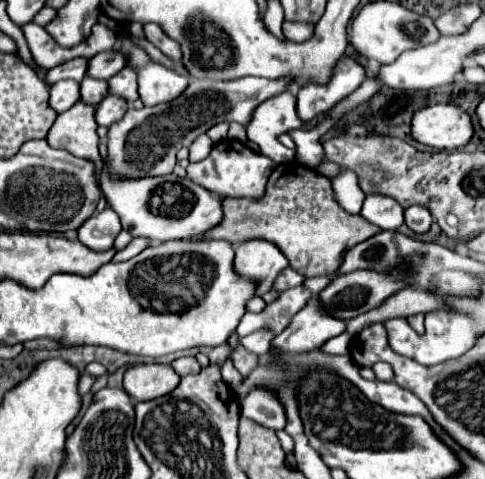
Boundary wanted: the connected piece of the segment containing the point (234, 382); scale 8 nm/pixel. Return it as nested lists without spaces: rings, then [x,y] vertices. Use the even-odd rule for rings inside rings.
[[[228,356],[225,364],[221,367],[221,375],[230,388],[240,386],[244,380],[244,377],[234,368],[230,356]]]

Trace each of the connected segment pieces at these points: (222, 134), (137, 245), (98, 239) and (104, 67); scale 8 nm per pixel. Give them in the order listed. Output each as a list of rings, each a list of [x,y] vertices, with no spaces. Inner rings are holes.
[[[219,122],[217,126],[213,126],[213,128],[207,130],[207,136],[217,144],[217,142],[221,142],[221,140],[227,138],[227,130],[229,130],[229,124],[227,122]]]
[[[133,238],[123,250],[119,250],[119,252],[113,256],[113,262],[125,262],[125,260],[133,258],[135,254],[139,254],[141,250],[145,250],[149,244],[151,244],[151,240],[147,240],[147,238]]]
[[[105,208],[99,214],[93,214],[89,220],[83,222],[83,226],[77,230],[77,238],[89,246],[95,252],[105,252],[113,248],[113,240],[121,232],[121,222],[119,216],[111,210]]]
[[[107,50],[107,52],[95,54],[89,60],[87,76],[89,78],[97,78],[97,80],[109,80],[121,68],[125,68],[125,56],[119,50]]]

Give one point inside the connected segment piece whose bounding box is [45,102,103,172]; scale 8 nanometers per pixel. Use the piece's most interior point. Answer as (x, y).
(74, 130)

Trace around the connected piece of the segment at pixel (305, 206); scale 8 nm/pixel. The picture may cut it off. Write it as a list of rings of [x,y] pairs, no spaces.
[[[289,162],[289,164],[279,164],[267,184],[267,194],[261,200],[249,200],[249,198],[223,198],[223,220],[219,222],[217,228],[209,230],[209,234],[201,234],[199,240],[227,240],[231,244],[241,244],[247,240],[267,240],[273,242],[285,258],[289,260],[289,266],[297,270],[305,278],[315,278],[315,276],[331,276],[339,270],[345,250],[351,246],[371,238],[373,234],[381,232],[377,226],[369,224],[363,216],[353,216],[345,210],[341,210],[339,202],[333,198],[333,186],[331,180],[321,176],[317,170],[309,170],[307,166],[301,166],[299,162]]]

